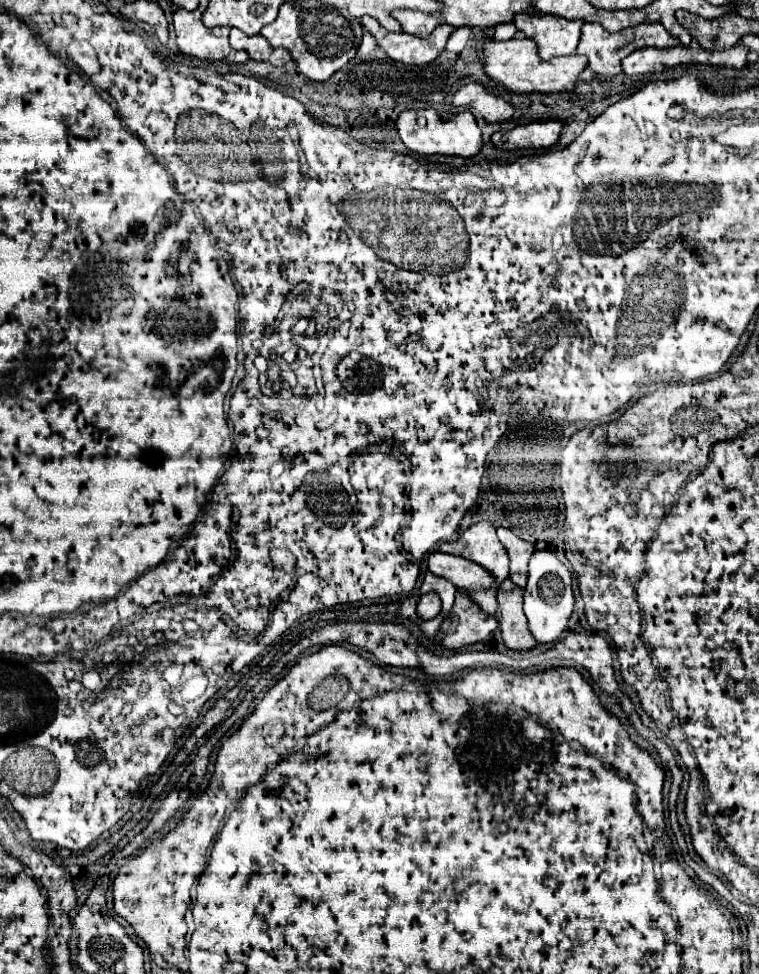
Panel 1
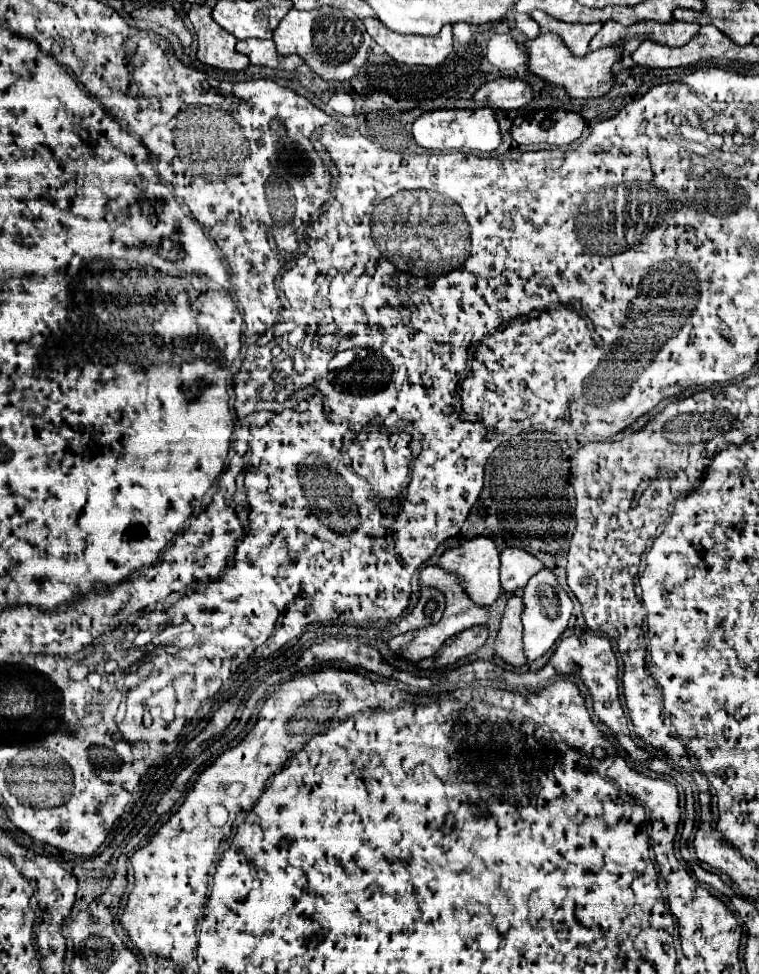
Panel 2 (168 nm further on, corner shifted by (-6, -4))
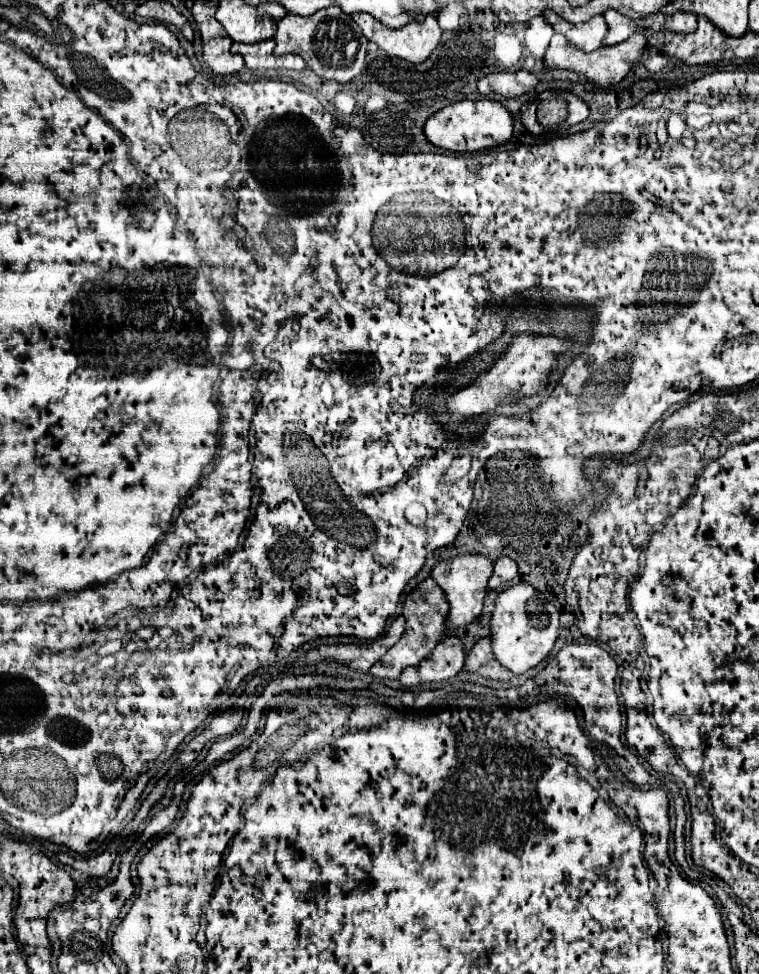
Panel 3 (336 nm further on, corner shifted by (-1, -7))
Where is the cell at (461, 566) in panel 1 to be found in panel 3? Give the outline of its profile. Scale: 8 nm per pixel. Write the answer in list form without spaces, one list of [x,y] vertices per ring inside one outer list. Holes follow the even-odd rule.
[[[432,578],[424,580],[414,592],[408,594],[408,598],[404,602],[402,616],[406,618],[406,624],[404,624],[402,638],[370,668],[370,674],[374,678],[396,680],[404,668],[416,666],[420,660],[424,660],[424,656],[428,656],[428,652],[432,652],[432,648],[442,640],[442,636],[446,632],[446,628],[444,628],[446,614],[448,614],[448,602],[444,598],[444,592],[438,588],[438,584]]]

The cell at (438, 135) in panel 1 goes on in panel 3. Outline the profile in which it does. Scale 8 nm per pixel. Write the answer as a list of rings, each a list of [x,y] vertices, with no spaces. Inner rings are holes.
[[[482,98],[482,100],[462,100],[432,114],[424,126],[424,134],[428,142],[432,142],[436,148],[450,152],[476,152],[504,144],[512,136],[512,128],[514,118],[510,110],[504,108],[500,102]]]

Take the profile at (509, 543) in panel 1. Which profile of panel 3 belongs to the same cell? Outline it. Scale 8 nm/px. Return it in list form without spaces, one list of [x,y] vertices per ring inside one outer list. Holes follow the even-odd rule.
[[[500,556],[494,562],[494,572],[492,572],[492,578],[488,580],[488,588],[496,590],[496,588],[508,584],[510,580],[514,580],[516,576],[518,576],[516,562],[512,558],[508,558],[508,556]]]

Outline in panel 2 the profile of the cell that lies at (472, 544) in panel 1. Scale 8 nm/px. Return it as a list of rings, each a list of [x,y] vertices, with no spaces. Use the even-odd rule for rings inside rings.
[[[473,537],[469,541],[465,541],[459,547],[447,549],[439,563],[443,569],[459,573],[463,577],[463,587],[467,591],[467,595],[481,607],[491,607],[495,603],[495,599],[501,595],[501,581],[499,581],[499,549],[495,547],[495,543],[489,537]]]

